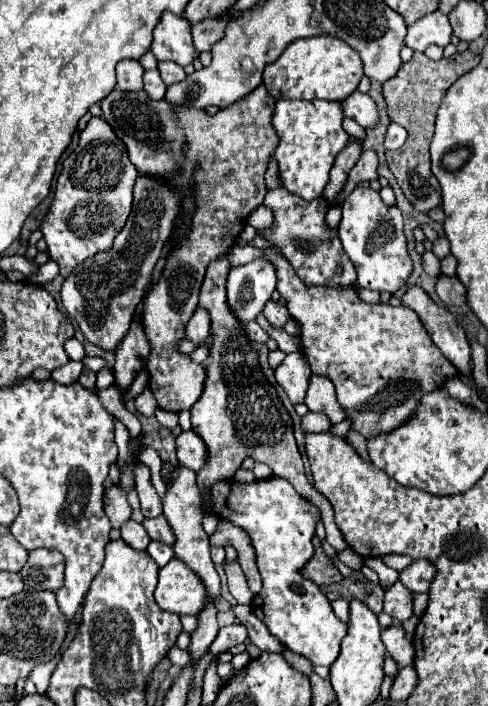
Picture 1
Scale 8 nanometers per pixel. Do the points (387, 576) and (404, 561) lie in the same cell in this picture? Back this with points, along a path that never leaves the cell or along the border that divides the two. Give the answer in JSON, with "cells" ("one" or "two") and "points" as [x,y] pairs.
{"cells":"two","points":[[381,557],[381,560],[385,563],[385,566],[388,566],[389,568],[396,570],[398,573]]}

